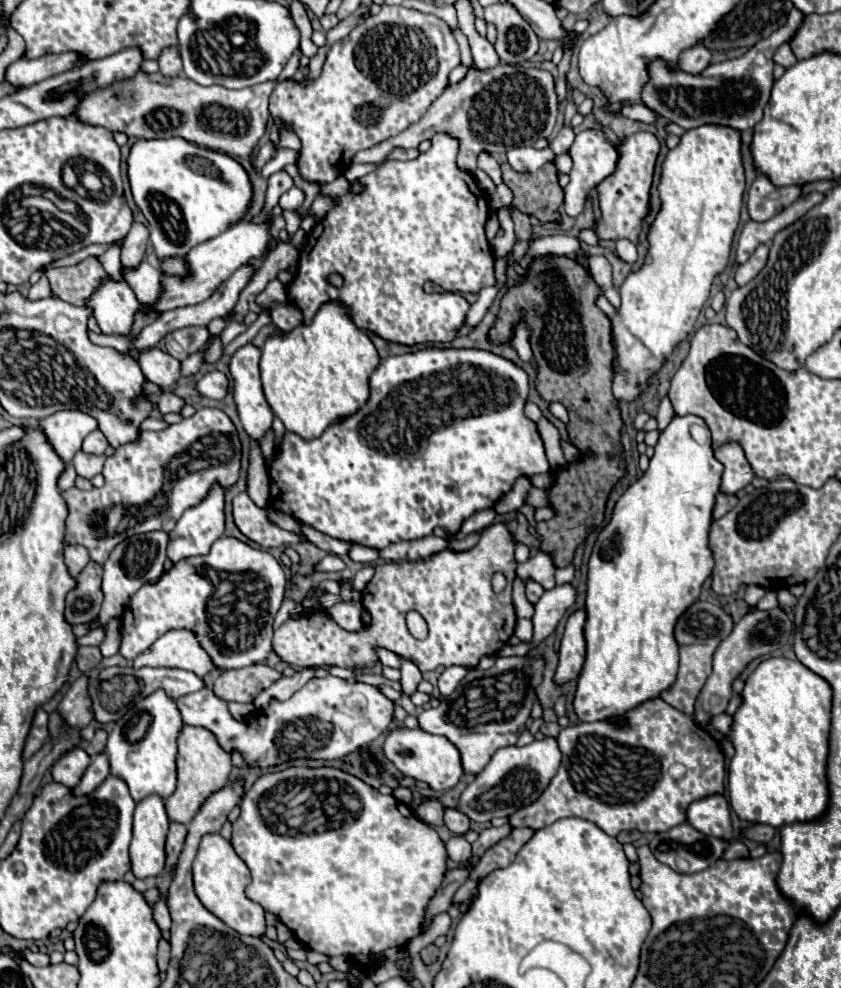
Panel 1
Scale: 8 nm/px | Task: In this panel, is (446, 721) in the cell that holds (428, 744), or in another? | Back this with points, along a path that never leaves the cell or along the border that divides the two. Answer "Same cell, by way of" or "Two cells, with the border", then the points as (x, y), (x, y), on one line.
Two cells, with the border (418, 728), (432, 735), (446, 737), (450, 743), (453, 743), (458, 748), (458, 751), (460, 751), (462, 767), (464, 767), (465, 772)

